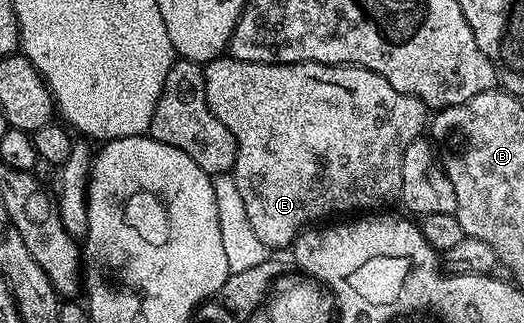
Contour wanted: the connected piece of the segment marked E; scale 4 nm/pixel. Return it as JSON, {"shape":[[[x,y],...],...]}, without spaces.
{"shape":[[[221,57],[218,59],[211,59],[209,63],[203,64],[204,69],[204,92],[206,93],[206,101],[214,117],[218,117],[218,121],[222,121],[222,125],[226,125],[226,129],[230,129],[230,133],[236,139],[236,166],[234,168],[234,178],[238,185],[238,193],[242,193],[242,202],[246,205],[246,217],[250,217],[250,225],[254,228],[254,234],[258,237],[258,241],[262,241],[262,245],[269,249],[275,249],[275,247],[284,247],[284,249],[291,248],[295,243],[297,235],[301,231],[311,228],[313,225],[323,224],[324,219],[328,219],[331,215],[340,215],[336,217],[348,217],[353,213],[376,213],[384,207],[387,203],[397,202],[400,199],[400,186],[402,185],[402,157],[404,151],[411,143],[416,139],[421,138],[423,129],[426,127],[426,108],[424,102],[421,99],[416,98],[414,95],[407,95],[402,93],[398,89],[394,89],[394,85],[390,85],[390,81],[386,81],[386,77],[382,77],[378,73],[374,73],[370,69],[365,67],[349,67],[347,65],[333,65],[331,63],[247,63],[241,59],[233,59],[231,57]]]}

